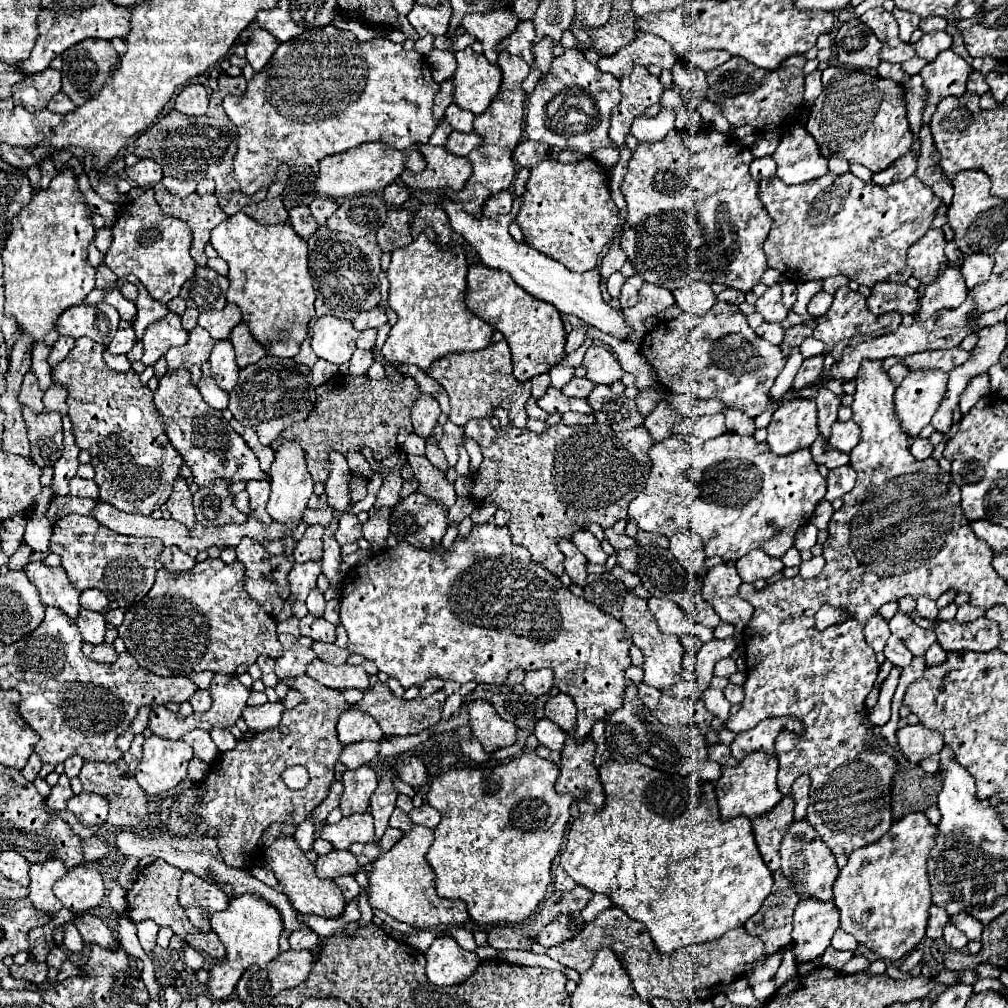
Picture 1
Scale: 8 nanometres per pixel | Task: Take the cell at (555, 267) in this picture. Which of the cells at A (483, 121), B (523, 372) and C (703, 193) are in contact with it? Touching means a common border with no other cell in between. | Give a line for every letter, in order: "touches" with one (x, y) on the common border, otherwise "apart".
A: touches (461, 205)
B: touches (522, 287)
C: touches (624, 196)

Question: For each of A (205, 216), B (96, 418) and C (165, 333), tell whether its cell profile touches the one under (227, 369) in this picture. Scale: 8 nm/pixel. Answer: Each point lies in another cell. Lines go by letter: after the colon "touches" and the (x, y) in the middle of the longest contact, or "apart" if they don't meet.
A: apart
B: apart
C: apart

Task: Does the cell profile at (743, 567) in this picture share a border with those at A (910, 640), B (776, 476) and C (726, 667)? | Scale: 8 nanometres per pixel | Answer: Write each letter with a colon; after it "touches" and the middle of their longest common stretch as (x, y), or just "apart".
A: apart
B: touches (762, 550)
C: apart

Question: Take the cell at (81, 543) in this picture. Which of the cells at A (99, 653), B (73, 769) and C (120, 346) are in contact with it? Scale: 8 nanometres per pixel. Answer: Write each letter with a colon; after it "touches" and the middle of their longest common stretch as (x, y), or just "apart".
A: apart
B: apart
C: apart

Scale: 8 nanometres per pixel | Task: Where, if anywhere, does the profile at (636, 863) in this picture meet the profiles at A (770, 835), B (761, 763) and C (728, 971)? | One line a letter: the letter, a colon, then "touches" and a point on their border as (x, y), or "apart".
A: touches (758, 847)
B: touches (719, 810)
C: touches (677, 948)

